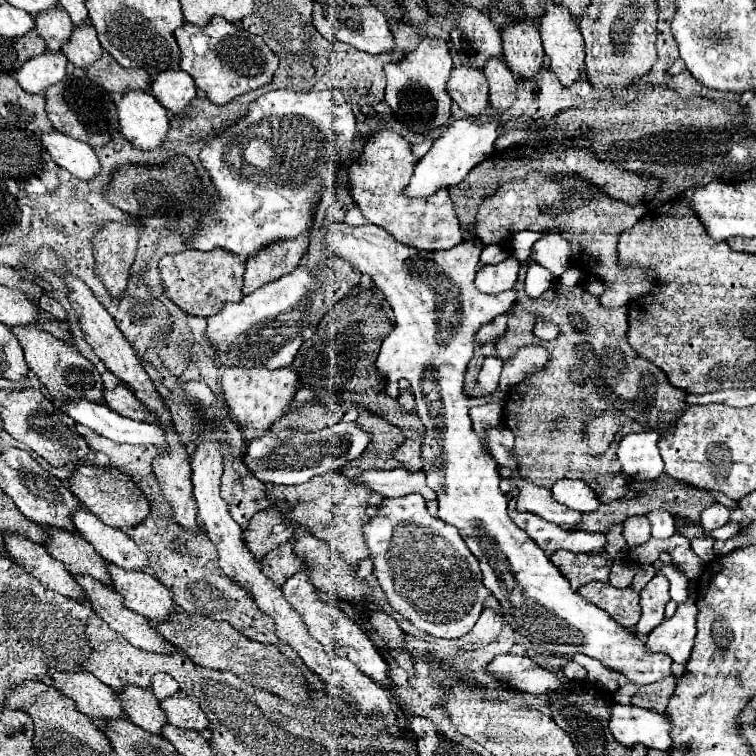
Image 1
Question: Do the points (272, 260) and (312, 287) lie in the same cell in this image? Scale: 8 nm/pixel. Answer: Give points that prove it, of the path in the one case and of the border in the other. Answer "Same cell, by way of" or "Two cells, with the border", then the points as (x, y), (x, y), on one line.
Two cells, with the border (243, 295), (252, 294), (252, 292), (261, 288), (264, 284), (289, 274), (302, 262)

